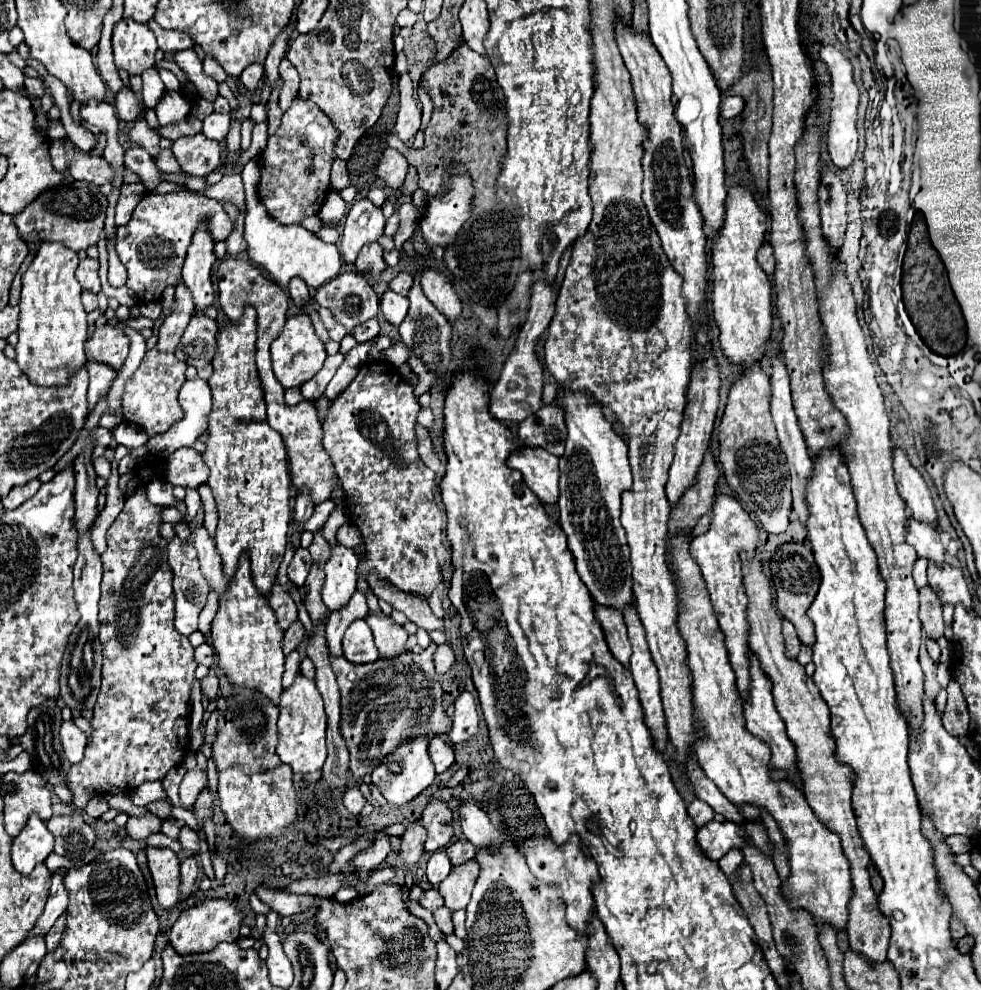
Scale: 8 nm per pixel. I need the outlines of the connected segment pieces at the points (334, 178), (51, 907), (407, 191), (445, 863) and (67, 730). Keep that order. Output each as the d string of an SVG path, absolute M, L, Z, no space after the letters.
M335 160L333 168L331 168L331 188L343 190L349 186L349 174L347 174L347 166L343 160Z
M61 868L57 872L53 872L53 878L51 878L51 888L49 888L49 900L47 900L47 906L45 906L45 912L43 916L37 920L35 928L29 932L29 936L35 936L35 934L47 934L49 928L55 924L55 920L67 910L67 904L69 904L69 894L63 886L63 876L69 872L69 868Z
M411 168L409 172L407 172L407 176L405 176L405 182L403 182L403 186L401 186L401 192L403 192L403 196L405 198L409 198L409 196L413 196L413 192L419 188L417 186L417 172L415 172L415 168Z
M437 850L431 854L431 858L427 862L427 880L431 884L439 884L441 880L447 878L449 870L451 870L451 860L447 860L447 852Z
M63 722L61 724L61 744L63 744L65 756L71 764L81 762L85 746L87 746L87 738L73 722Z

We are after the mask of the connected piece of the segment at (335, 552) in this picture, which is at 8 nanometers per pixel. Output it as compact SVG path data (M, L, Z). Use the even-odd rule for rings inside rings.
M341 544L331 546L331 556L325 562L323 580L323 602L329 610L339 610L349 602L357 590L357 562L359 556Z

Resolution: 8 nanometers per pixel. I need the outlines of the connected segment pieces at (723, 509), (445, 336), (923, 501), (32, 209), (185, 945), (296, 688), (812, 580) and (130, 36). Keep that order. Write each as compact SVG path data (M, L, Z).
M717 492L713 498L709 530L703 536L697 536L691 540L691 554L697 560L703 580L707 584L713 612L717 616L721 632L725 634L725 648L729 652L729 662L737 676L737 688L743 698L747 696L747 686L749 686L749 664L747 664L747 652L749 652L747 630L749 630L749 626L745 620L747 596L745 596L739 556L741 556L741 552L745 552L747 556L755 556L757 538L759 538L759 526L743 510L743 506L733 496Z
M419 272L415 274L415 284L409 292L409 312L405 320L399 326L401 342L409 350L409 366L413 374L417 376L415 384L415 394L421 396L423 392L429 392L431 384L443 378L451 370L451 360L453 360L453 350L451 350L451 324L449 320L437 312L437 308L423 296L423 290L419 286Z
M899 448L893 450L893 470L895 470L897 490L905 500L907 508L911 510L913 520L925 524L937 524L937 512L931 500L931 492L921 474L909 464L905 452Z
M69 182L37 196L21 214L15 216L15 224L25 242L63 242L67 248L81 252L99 242L107 206L107 196L101 194L97 184Z
M203 900L197 906L185 908L177 922L171 928L169 944L179 952L181 956L187 954L203 954L211 952L219 942L235 942L239 938L239 926L241 926L241 912L227 900Z
M297 674L293 684L283 692L281 706L279 706L279 744L277 754L281 762L289 764L295 774L307 774L315 772L323 766L327 748L325 748L325 710L323 710L323 698L321 692L315 688L315 680L305 678L303 674Z
M787 542L787 544L781 544L771 562L769 562L769 568L771 568L771 578L773 578L773 586L775 586L775 592L777 592L777 610L783 618L787 618L795 628L797 628L797 636L803 644L811 646L813 640L815 640L815 632L813 632L813 624L811 620L807 620L807 608L811 606L815 594L817 594L817 588L819 588L819 568L815 566L815 560L813 560L813 552L811 548L803 546L803 544L795 544L795 542Z
M119 20L113 28L113 60L127 74L143 74L155 66L157 42L147 24Z

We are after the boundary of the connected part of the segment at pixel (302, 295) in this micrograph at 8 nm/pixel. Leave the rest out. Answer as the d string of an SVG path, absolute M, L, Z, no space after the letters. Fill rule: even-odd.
M293 278L293 280L289 282L289 296L291 296L291 300L293 300L299 308L307 306L309 300L311 300L309 288L307 288L307 284L305 284L301 278Z

